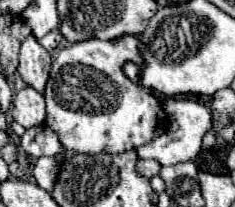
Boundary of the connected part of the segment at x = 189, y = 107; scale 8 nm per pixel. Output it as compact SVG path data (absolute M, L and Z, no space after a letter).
M166 99L162 107L166 109L168 117L172 117L178 123L178 129L176 131L166 131L164 135L154 137L154 141L150 141L150 145L142 145L142 147L134 149L136 155L138 155L138 159L154 159L160 165L174 165L174 163L192 161L200 153L202 135L212 125L210 109L206 105L200 105L196 101L190 101L190 99Z

